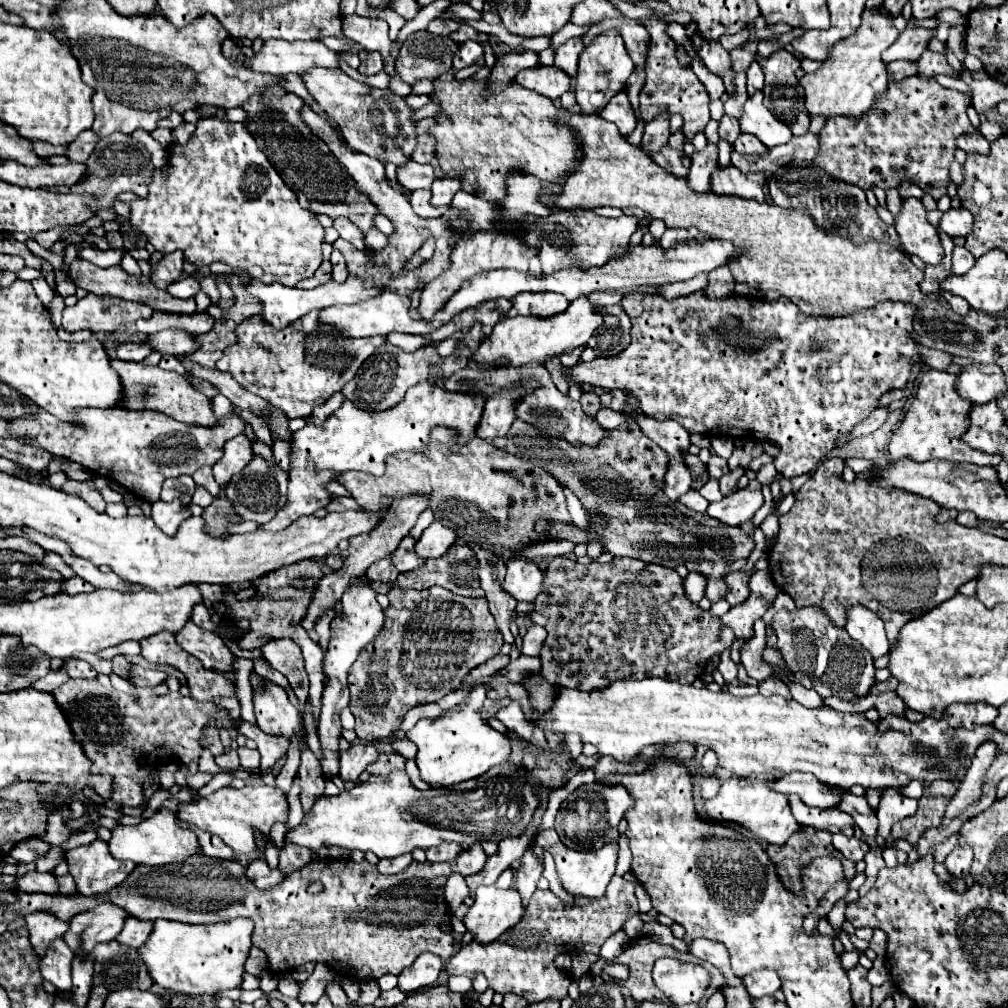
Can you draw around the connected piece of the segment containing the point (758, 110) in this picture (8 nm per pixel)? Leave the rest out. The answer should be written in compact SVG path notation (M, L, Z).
M754 93L744 105L744 117L740 119L740 129L744 133L756 135L766 149L784 145L792 139L792 131L786 123L778 121L762 103L762 93Z

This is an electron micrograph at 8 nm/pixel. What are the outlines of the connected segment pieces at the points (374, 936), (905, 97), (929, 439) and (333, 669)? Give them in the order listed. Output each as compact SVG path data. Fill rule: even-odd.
M474 845L464 853L460 853L454 861L444 861L444 863L412 861L404 871L396 875L382 875L368 861L354 863L350 859L346 861L314 859L294 875L288 875L272 891L264 891L264 901L262 901L262 893L246 883L246 877L244 877L246 871L238 861L222 861L222 859L196 853L196 855L190 855L186 861L174 863L174 865L164 865L164 867L138 865L122 885L110 891L108 901L122 907L126 913L142 921L172 919L182 923L208 925L218 921L232 921L236 917L246 917L254 921L252 943L254 947L262 949L268 955L268 969L274 975L294 971L296 967L306 963L324 963L338 977L350 977L350 979L362 981L362 979L380 979L386 973L400 975L400 971L412 965L416 957L424 951L432 951L440 955L442 961L448 961L454 955L454 937L452 933L440 929L440 921L450 915L450 907L442 897L446 877L452 873L472 875L484 867L486 859L488 857L482 851L482 847ZM314 881L320 881L324 885L320 893L308 891L310 883Z
M908 77L890 81L886 97L862 119L832 117L820 131L820 151L814 163L830 177L856 185L864 191L880 187L896 189L904 179L916 183L934 199L946 195L950 183L950 163L954 161L956 139L976 133L966 115L970 97L946 89L936 81Z
M926 369L920 373L916 401L910 401L906 415L900 421L900 427L894 431L888 445L890 457L894 461L900 457L912 457L916 461L950 459L958 463L968 462L992 467L996 467L1001 462L1000 456L972 449L962 441L962 435L968 431L968 425L970 425L968 421L970 403L958 395L956 379L958 379L956 375L948 371L938 371L938 369Z
M356 583L344 597L340 599L342 609L336 611L336 617L330 623L330 641L328 649L324 651L322 659L322 669L324 669L324 691L322 691L322 709L318 717L318 739L322 745L322 761L320 765L323 768L324 777L332 779L339 771L340 737L342 737L342 723L340 723L340 711L348 707L350 703L350 691L348 691L348 669L352 663L358 659L358 653L362 647L372 643L378 635L380 629L384 627L384 611L376 601L376 593L364 585Z

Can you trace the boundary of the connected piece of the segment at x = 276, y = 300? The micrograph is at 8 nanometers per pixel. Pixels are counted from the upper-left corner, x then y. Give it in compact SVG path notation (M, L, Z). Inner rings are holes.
M348 277L346 283L334 283L334 281L328 281L320 287L314 287L314 289L298 289L298 287L284 287L284 285L264 285L260 281L250 281L246 283L246 291L256 297L260 303L262 303L262 315L264 315L264 321L274 325L276 329L284 329L286 325L290 325L292 321L300 319L302 315L314 311L314 309L324 309L324 307L330 307L330 305L338 305L338 303L358 303L358 301L364 301L372 295L378 295L378 287L380 285L372 285L368 281L362 281L358 277Z

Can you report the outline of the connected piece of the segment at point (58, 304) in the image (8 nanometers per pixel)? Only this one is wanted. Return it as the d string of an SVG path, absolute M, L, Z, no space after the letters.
M55 291L54 299L48 307L53 324L58 328L61 326L62 311L65 307L63 300L59 300L59 293Z

